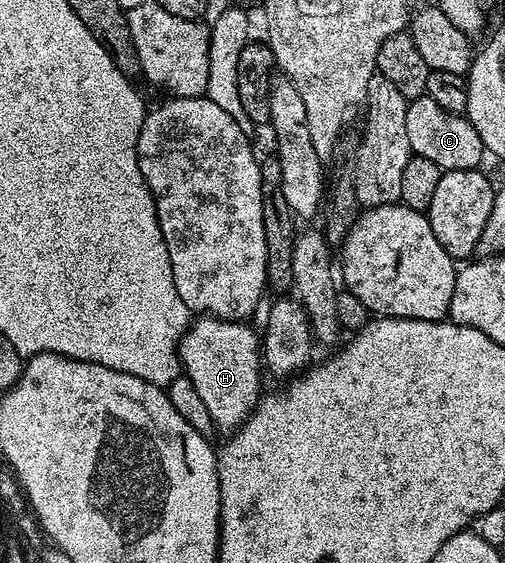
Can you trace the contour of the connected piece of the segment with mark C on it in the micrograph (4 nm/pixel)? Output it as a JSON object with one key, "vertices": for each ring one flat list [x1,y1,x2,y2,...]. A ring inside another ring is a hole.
{"vertices":[[422,95,407,103,406,125,411,153,420,158,428,158,428,162,436,162,436,166,443,172,468,170,481,165,484,149,480,134,476,134,476,126,472,126,465,115,444,110,444,106,432,97]]}

